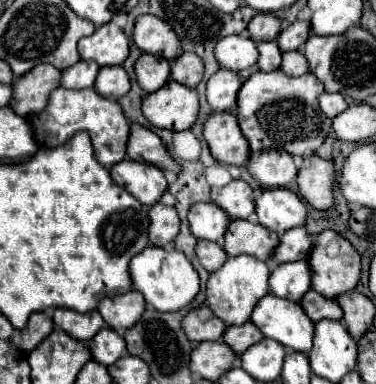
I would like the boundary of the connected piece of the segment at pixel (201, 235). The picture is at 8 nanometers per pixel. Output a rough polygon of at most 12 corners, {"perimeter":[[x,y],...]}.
{"perimeter":[[196,203],[188,221],[196,239],[220,241],[230,217],[216,203]]}

